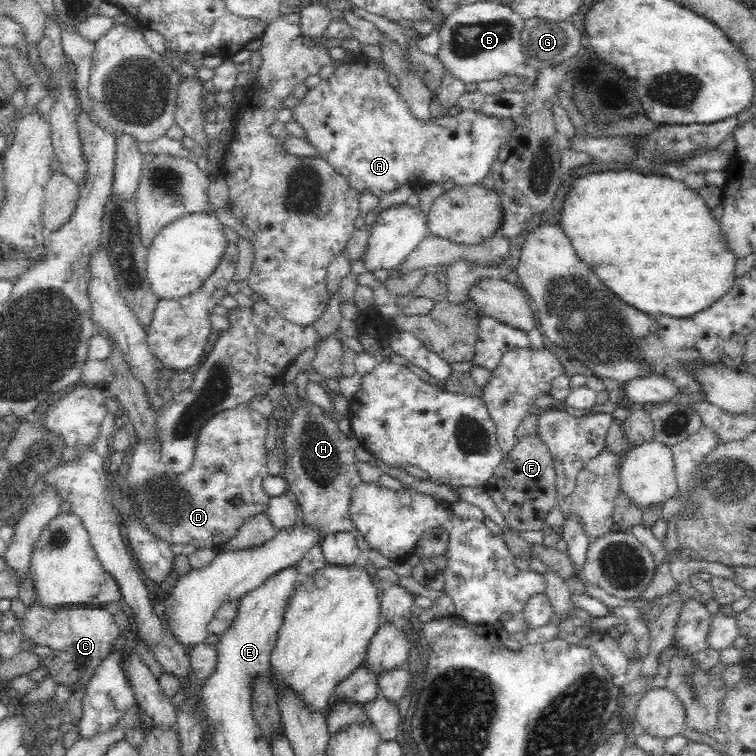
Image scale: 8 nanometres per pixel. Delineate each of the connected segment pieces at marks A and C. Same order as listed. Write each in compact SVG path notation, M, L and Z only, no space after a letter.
M361 57L359 63L346 63L343 66L335 68L334 74L332 74L330 78L327 78L326 80L322 79L319 85L310 89L305 94L304 98L301 99L300 104L293 108L293 119L304 128L307 140L312 142L312 144L318 149L317 154L324 160L327 160L336 171L338 171L338 173L346 177L348 183L350 183L350 186L354 190L357 190L358 192L360 192L360 190L370 190L370 192L376 194L376 196L382 196L382 194L386 192L392 192L392 190L396 190L396 188L406 183L415 187L430 182L443 183L446 182L446 180L452 180L454 186L481 184L482 180L489 176L492 162L496 159L498 146L508 140L510 130L514 128L514 123L512 123L512 120L510 119L488 117L470 110L458 110L450 113L440 112L437 115L431 116L428 120L420 120L411 113L411 110L408 109L408 105L402 100L399 92L390 85L390 82L386 79L384 67L371 57Z
M39 598L25 606L23 617L24 638L36 644L50 646L54 661L49 665L50 676L54 682L64 682L74 692L74 684L87 684L96 672L98 664L109 656L114 640L120 636L120 630L106 606L88 606L87 604L60 604L60 608L48 608Z

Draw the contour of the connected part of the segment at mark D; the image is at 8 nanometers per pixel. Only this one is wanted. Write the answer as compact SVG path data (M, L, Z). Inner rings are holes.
M251 402L238 404L236 408L218 412L216 416L212 416L212 419L208 420L208 422L200 428L195 456L190 468L185 473L179 475L170 473L166 474L166 476L158 477L149 487L144 487L139 493L135 494L136 502L134 502L134 511L136 511L138 519L140 519L140 523L142 523L149 532L154 534L154 536L157 536L170 544L192 544L192 546L195 546L197 549L210 548L211 546L220 547L223 543L234 538L234 536L237 535L239 528L242 527L251 517L257 516L261 513L266 513L268 510L271 496L266 494L266 492L262 489L262 480L264 480L264 477L268 475L266 446L264 446L264 444L266 442L266 438L269 436L269 424L269 418L265 418L262 414L254 410ZM236 496L240 498L242 502L240 502L238 506L232 506L230 501L233 498L236 498Z

